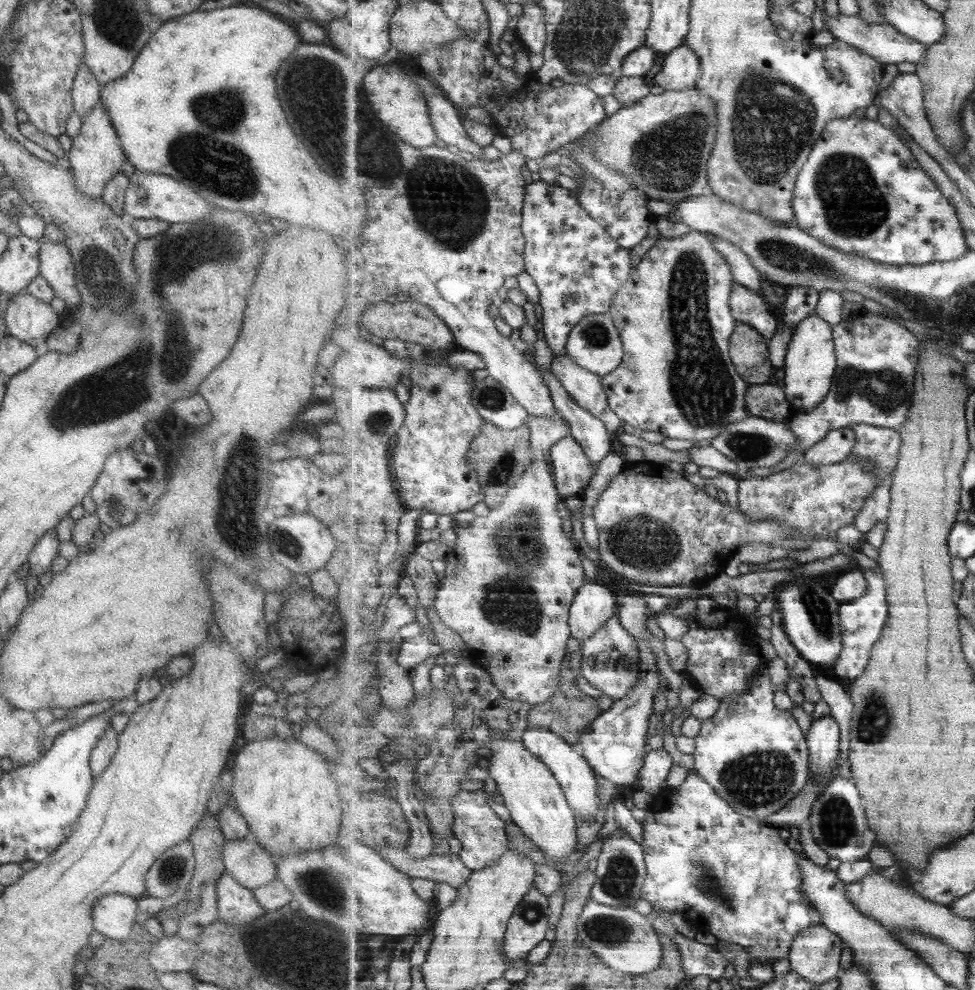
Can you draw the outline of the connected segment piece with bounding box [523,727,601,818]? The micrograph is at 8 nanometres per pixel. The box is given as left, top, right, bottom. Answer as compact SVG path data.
M539 727L528 729L523 738L527 750L539 757L554 772L555 778L562 785L567 800L576 814L592 818L596 816L601 808L600 786L594 768L587 762L587 759L571 744L560 736L557 736L550 729L545 730Z

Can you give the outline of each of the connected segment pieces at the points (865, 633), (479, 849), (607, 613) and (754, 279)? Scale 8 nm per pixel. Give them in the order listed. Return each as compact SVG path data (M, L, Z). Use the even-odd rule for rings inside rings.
M878 567L878 569L871 571L863 569L863 572L866 574L869 583L867 595L851 603L844 603L839 608L844 647L833 668L833 675L841 681L852 682L866 671L867 665L870 663L870 652L884 633L886 620L890 618L886 577L883 576L882 570Z
M483 790L459 791L452 799L454 836L462 843L459 855L472 871L493 866L510 849L505 823L489 806L488 795Z
M599 580L579 589L569 621L572 637L578 640L581 648L615 617L618 602L615 592Z
M715 236L712 244L726 258L727 264L731 266L734 280L743 284L744 287L750 288L753 292L760 293L761 280L764 276L752 264L749 255L745 254L741 248L735 246L732 242L721 237Z

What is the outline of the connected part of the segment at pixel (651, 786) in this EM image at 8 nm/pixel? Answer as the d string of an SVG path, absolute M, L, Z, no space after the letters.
M664 749L653 750L647 754L636 790L657 794L666 784L666 780L675 765L673 756Z

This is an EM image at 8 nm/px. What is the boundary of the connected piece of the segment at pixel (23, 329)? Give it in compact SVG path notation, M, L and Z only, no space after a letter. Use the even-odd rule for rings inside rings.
M23 292L7 303L4 321L8 334L32 346L38 357L48 351L46 338L57 326L59 316L50 303L41 302Z

